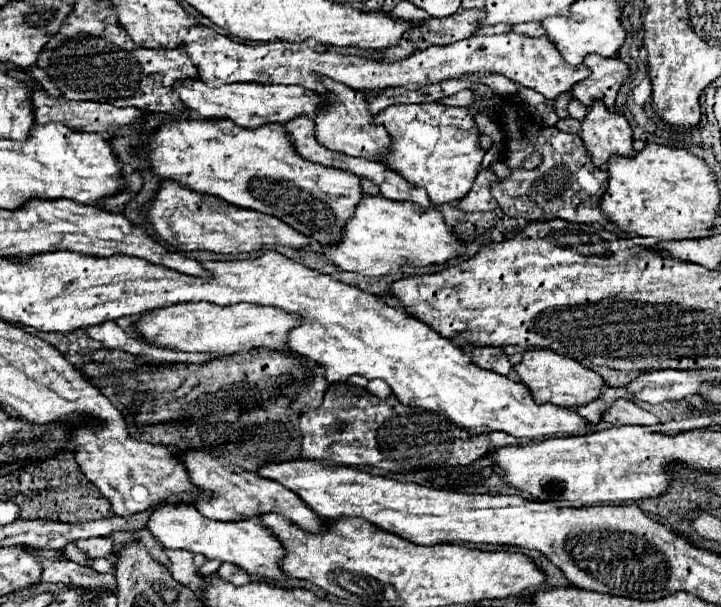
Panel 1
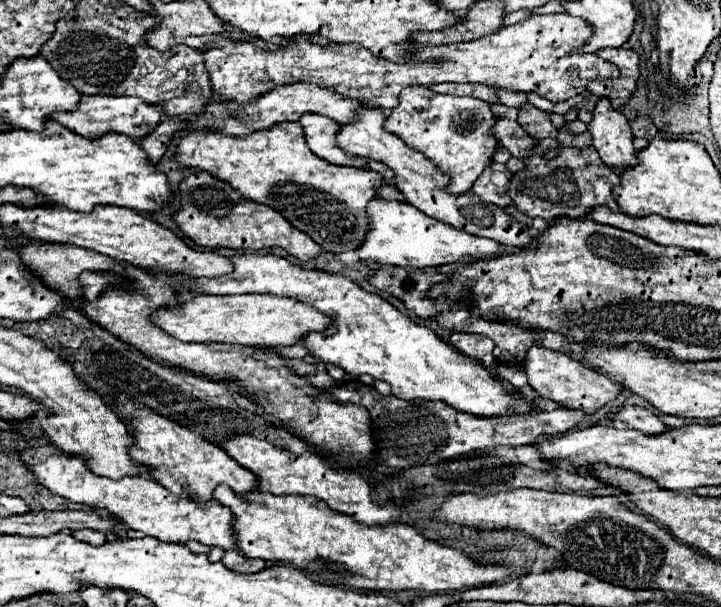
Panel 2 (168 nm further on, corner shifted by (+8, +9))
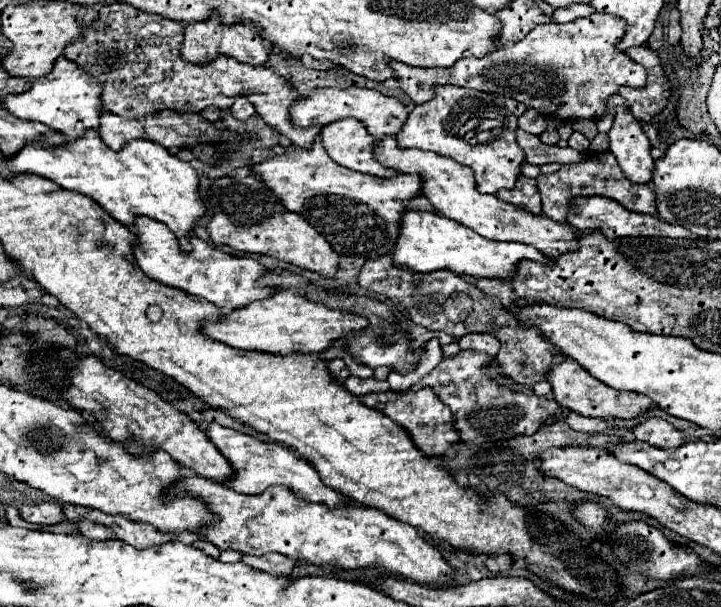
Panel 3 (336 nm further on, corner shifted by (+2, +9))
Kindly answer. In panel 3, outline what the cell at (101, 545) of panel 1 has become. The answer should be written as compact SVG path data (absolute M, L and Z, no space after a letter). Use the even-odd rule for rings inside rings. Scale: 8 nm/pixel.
M80 520L78 528L80 528L80 534L90 538L90 540L108 540L114 536L112 528L98 524L98 522L90 522L90 520Z

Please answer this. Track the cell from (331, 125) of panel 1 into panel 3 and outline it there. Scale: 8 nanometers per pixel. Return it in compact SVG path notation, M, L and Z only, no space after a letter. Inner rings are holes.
M390 136L378 140L376 156L382 164L388 164L390 168L394 168L398 172L420 174L424 180L424 196L434 204L438 214L472 228L474 232L478 232L480 236L484 236L488 240L530 244L530 246L538 248L542 254L546 254L548 258L558 258L566 252L578 250L578 234L572 228L568 228L560 222L554 222L552 218L548 218L544 214L532 214L528 210L516 208L508 202L498 200L492 194L480 194L476 190L476 180L474 180L472 168L462 166L452 158L444 158L434 152L416 150L416 148L402 150L402 148L398 148L396 140Z

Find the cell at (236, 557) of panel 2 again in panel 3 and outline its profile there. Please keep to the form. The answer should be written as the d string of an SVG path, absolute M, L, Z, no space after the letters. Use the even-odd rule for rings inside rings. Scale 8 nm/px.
M264 554L264 556L244 556L244 564L248 564L254 570L272 574L272 576L290 576L296 560L284 556L284 554Z

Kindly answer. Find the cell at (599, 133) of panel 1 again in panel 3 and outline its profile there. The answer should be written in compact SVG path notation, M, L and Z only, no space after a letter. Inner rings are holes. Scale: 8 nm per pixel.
M616 108L614 126L608 132L610 152L618 158L618 166L632 182L648 184L654 172L652 146L638 120L626 108Z

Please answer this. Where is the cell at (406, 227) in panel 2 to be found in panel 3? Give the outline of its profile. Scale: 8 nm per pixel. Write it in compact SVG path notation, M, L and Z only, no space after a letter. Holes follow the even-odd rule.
M406 212L402 216L402 232L392 250L392 260L400 268L410 268L416 272L436 272L436 270L450 270L456 274L480 278L498 278L498 280L512 280L518 270L520 260L532 260L550 264L550 258L540 254L540 250L520 244L520 242L494 242L482 238L480 234L448 220L446 216L434 212Z

